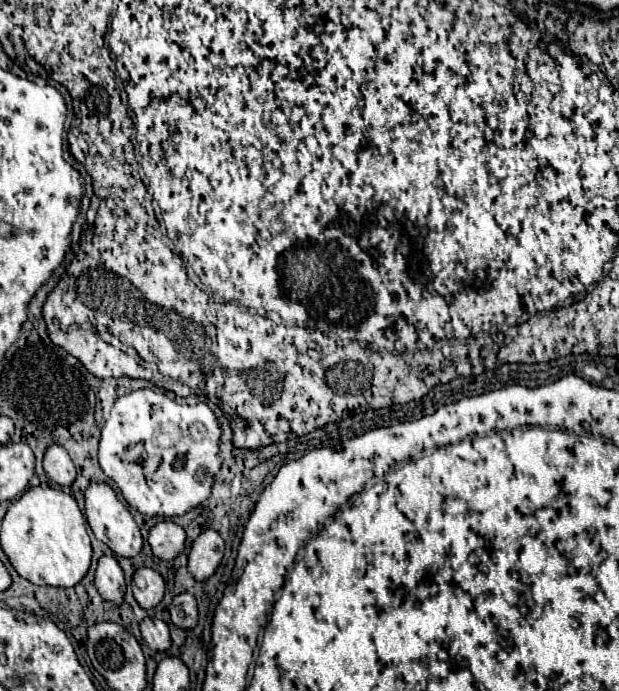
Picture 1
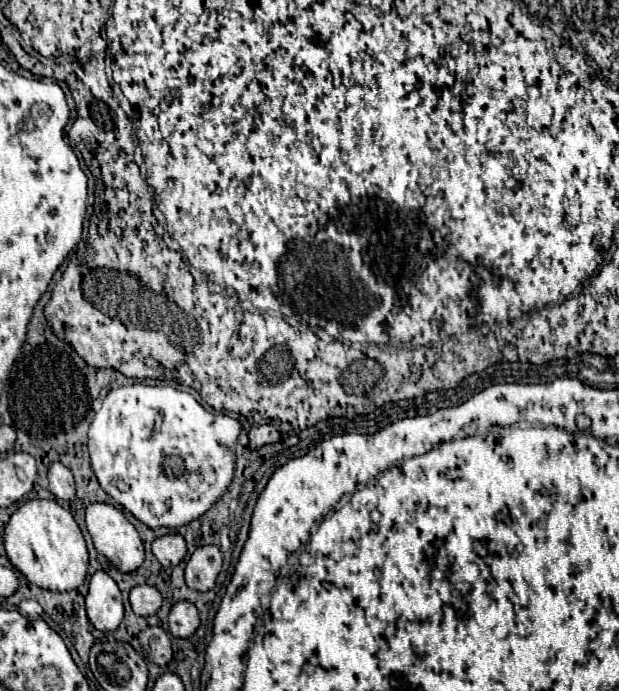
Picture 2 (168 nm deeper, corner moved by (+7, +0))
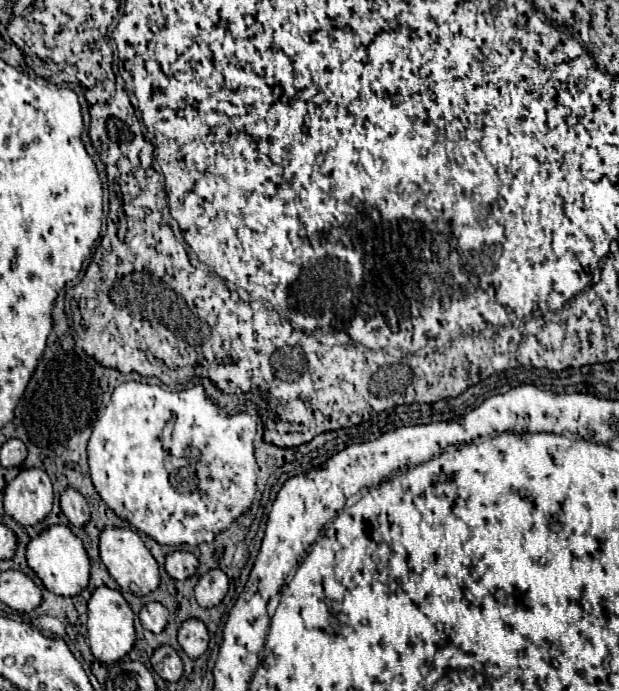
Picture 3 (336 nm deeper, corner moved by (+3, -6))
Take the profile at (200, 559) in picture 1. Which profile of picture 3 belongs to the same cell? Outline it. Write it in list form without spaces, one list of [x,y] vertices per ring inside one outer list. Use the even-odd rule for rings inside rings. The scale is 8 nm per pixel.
[[[222,568],[208,570],[198,582],[196,582],[196,600],[204,608],[212,608],[222,602],[222,598],[228,592],[228,578]]]

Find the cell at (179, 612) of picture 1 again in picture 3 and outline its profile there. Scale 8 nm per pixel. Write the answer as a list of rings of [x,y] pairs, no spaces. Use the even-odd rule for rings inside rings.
[[[188,618],[178,630],[178,642],[190,658],[198,658],[208,648],[208,630],[202,620]]]

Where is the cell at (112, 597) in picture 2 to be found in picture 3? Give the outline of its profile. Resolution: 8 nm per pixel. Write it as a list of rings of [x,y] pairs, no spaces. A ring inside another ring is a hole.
[[[100,586],[92,592],[92,598],[88,602],[88,640],[92,654],[100,662],[110,664],[120,660],[126,652],[130,652],[134,644],[134,612],[118,590]]]

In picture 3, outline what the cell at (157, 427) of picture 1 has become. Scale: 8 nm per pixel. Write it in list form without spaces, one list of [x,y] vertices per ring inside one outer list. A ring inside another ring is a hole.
[[[124,382],[114,392],[112,398],[102,414],[102,418],[96,422],[90,442],[88,442],[88,462],[90,462],[90,476],[94,482],[96,492],[102,496],[108,508],[112,508],[120,518],[128,520],[132,526],[154,538],[158,544],[198,544],[198,542],[212,542],[214,536],[220,530],[226,530],[240,514],[244,514],[252,500],[256,490],[256,460],[254,460],[254,436],[256,436],[256,408],[250,406],[242,414],[224,414],[218,410],[216,404],[212,404],[204,396],[202,386],[192,386],[190,390],[164,390],[160,386],[140,384],[140,382]]]

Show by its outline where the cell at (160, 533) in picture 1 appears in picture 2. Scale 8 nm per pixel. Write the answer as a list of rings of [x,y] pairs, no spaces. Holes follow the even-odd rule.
[[[166,534],[152,542],[152,552],[164,568],[176,566],[186,558],[186,542],[180,534]]]

